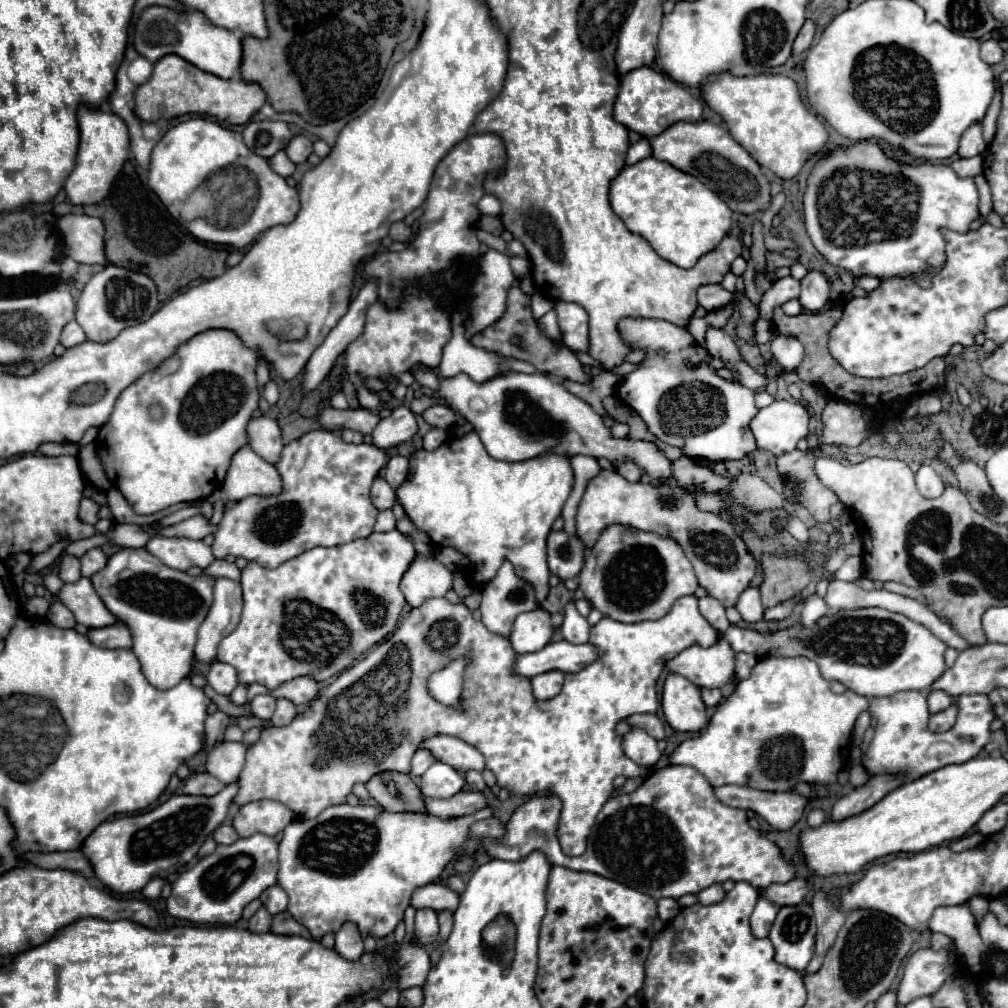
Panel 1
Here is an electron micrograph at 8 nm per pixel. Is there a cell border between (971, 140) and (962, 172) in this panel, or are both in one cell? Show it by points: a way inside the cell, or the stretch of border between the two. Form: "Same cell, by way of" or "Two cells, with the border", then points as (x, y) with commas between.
Two cells, with the border (955, 157), (967, 159), (974, 158), (980, 155), (983, 156)

